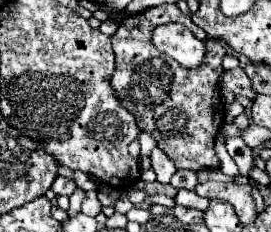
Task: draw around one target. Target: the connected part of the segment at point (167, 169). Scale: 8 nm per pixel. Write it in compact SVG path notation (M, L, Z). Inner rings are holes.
M154 147L152 153L150 153L150 161L152 161L152 169L154 169L158 181L160 181L160 183L170 183L172 175L176 173L176 167L174 167L174 163L166 157L166 153L162 153L158 147Z

